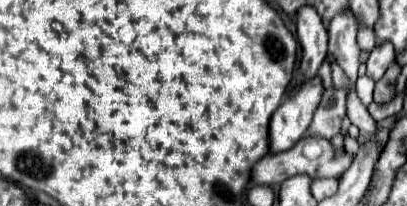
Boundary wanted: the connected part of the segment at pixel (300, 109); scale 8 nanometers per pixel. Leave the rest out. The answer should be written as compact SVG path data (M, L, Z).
M317 76L291 90L289 98L275 110L269 122L271 154L289 150L291 146L297 144L301 136L305 136L305 130L311 124L311 116L321 100L321 94L323 94L323 88Z

